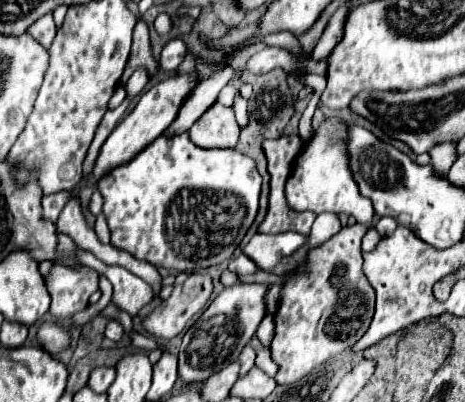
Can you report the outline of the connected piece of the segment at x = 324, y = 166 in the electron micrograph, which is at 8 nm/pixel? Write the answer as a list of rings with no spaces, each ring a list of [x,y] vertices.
[[[326,119],[320,129],[316,129],[314,137],[306,143],[306,149],[294,161],[296,167],[292,167],[292,173],[284,187],[286,203],[292,211],[312,211],[316,215],[330,211],[336,215],[352,215],[358,223],[370,223],[370,219],[374,219],[374,209],[370,207],[370,201],[358,195],[358,185],[350,175],[348,155],[344,151],[344,137],[346,123],[342,119]]]

